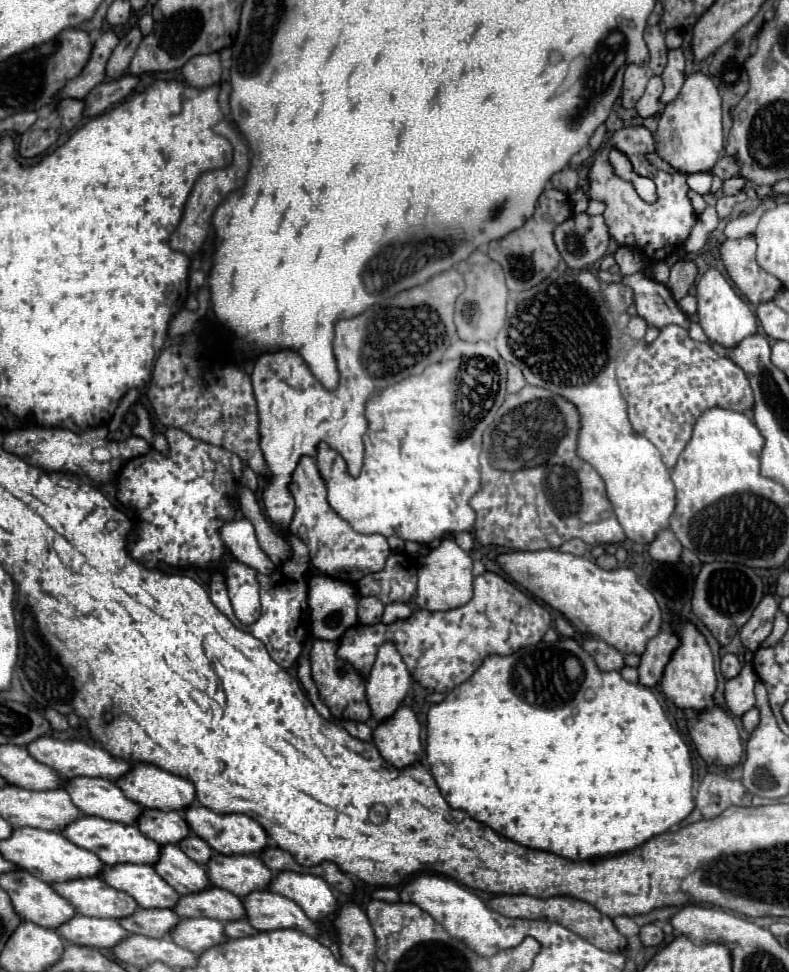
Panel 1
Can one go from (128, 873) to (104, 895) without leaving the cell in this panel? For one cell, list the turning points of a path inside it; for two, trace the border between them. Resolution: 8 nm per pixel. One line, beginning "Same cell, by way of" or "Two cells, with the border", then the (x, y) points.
Two cells, with the border (99, 876), (112, 888), (127, 892), (136, 900), (139, 907)

